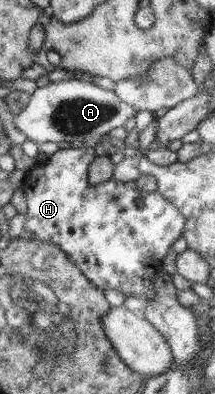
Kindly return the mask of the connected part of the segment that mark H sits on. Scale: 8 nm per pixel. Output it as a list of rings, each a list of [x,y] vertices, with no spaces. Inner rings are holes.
[[[76,144],[71,148],[60,149],[54,155],[51,155],[45,165],[36,163],[32,169],[20,174],[19,182],[21,187],[26,191],[25,197],[28,205],[28,210],[26,212],[27,220],[25,221],[25,228],[22,237],[28,238],[30,236],[29,233],[33,233],[35,239],[51,242],[57,245],[57,247],[60,247],[75,262],[75,265],[77,265],[77,267],[83,272],[83,275],[98,288],[103,290],[115,288],[117,291],[124,293],[125,297],[126,295],[135,293],[139,295],[139,297],[145,297],[142,299],[145,299],[146,305],[149,305],[149,303],[155,303],[156,298],[153,277],[158,271],[158,268],[160,267],[159,264],[163,258],[167,253],[169,253],[169,251],[171,251],[171,244],[175,243],[175,240],[183,235],[185,229],[185,218],[183,217],[183,214],[157,190],[145,193],[136,188],[136,182],[109,181],[89,186],[89,183],[87,182],[89,164],[95,160],[95,157],[97,157],[95,148]]]

